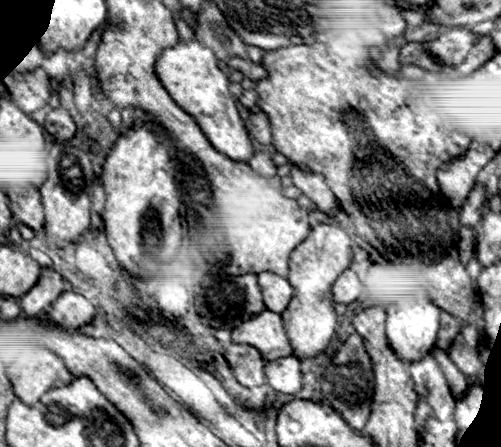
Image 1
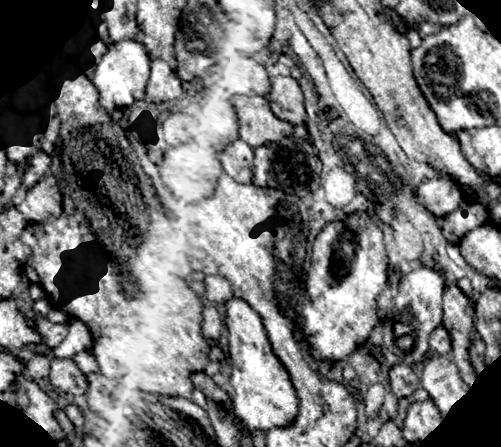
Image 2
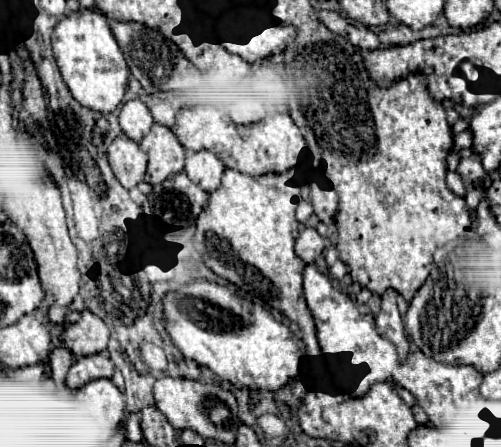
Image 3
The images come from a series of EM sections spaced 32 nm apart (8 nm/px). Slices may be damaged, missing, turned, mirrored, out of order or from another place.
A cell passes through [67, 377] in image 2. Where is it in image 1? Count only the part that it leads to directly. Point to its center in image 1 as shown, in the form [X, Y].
[388, 18]

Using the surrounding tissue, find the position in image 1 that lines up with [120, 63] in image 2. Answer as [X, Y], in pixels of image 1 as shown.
[418, 334]

